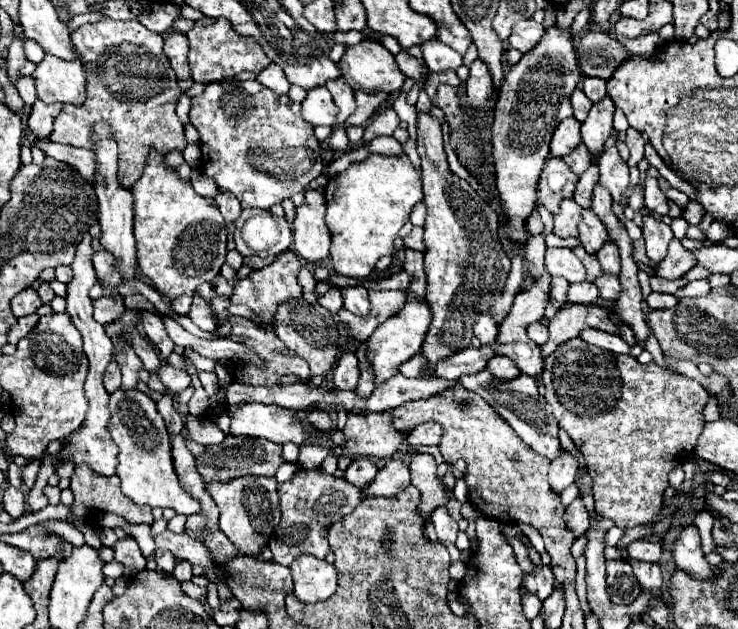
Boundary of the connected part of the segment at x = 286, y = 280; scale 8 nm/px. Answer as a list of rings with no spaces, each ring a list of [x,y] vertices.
[[[283,252],[273,264],[251,272],[247,278],[239,280],[233,288],[233,296],[231,296],[231,304],[243,304],[247,306],[255,316],[251,318],[257,326],[269,326],[275,320],[275,310],[279,308],[281,302],[289,300],[289,298],[301,298],[303,290],[301,284],[297,280],[297,272],[301,268],[301,260],[293,254],[293,252]]]

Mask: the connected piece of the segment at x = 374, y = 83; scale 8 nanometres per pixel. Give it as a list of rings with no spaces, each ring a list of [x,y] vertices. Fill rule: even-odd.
[[[373,38],[349,46],[339,68],[353,90],[393,94],[399,92],[405,82],[405,74],[397,68],[393,54]]]

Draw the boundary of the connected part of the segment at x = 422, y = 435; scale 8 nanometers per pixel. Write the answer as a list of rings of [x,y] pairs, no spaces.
[[[427,422],[427,424],[421,424],[417,426],[411,434],[409,434],[409,444],[411,446],[433,446],[433,444],[439,444],[441,440],[441,426],[435,424],[435,422]]]

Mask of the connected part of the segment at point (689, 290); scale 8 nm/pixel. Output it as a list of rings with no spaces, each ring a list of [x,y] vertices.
[[[708,279],[696,280],[688,283],[684,288],[679,289],[674,295],[678,299],[693,296],[705,296],[711,292]]]

